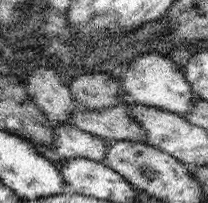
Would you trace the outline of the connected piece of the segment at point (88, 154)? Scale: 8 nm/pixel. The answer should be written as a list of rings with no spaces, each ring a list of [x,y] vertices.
[[[52,124],[55,141],[44,150],[53,151],[64,158],[84,157],[103,162],[108,151],[108,141],[103,137],[89,134],[74,125]]]

